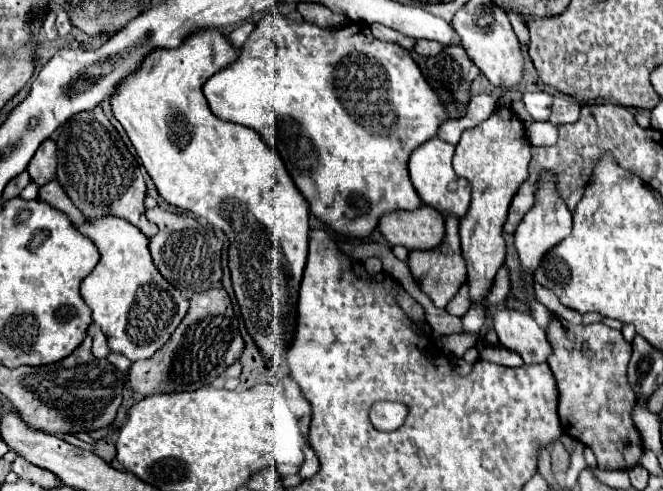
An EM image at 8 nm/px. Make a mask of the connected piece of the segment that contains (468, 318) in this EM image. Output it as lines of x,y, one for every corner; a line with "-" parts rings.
482,304
471,306
461,319
464,330
476,333
480,332
486,319
484,306

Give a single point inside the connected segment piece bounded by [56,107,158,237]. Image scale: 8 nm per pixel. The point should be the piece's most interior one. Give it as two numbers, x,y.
95,168

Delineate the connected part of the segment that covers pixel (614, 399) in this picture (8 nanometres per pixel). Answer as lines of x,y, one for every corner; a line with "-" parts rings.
554,315
546,331
548,341
552,343
552,355
548,365
558,383
558,415
562,429
568,437
590,447
598,459
598,467
606,471
614,469
632,469
640,463
642,457
642,437
632,421
632,409
636,405
636,395
628,383
628,361
632,355
632,345
622,337
618,329
610,329
604,323
596,325
570,325
566,319

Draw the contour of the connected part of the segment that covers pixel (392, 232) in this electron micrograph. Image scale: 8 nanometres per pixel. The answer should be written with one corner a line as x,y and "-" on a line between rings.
420,205
414,211
392,211
382,215
378,229
392,247
404,245
406,249
430,249
436,247
444,237
444,217
436,209
428,205

